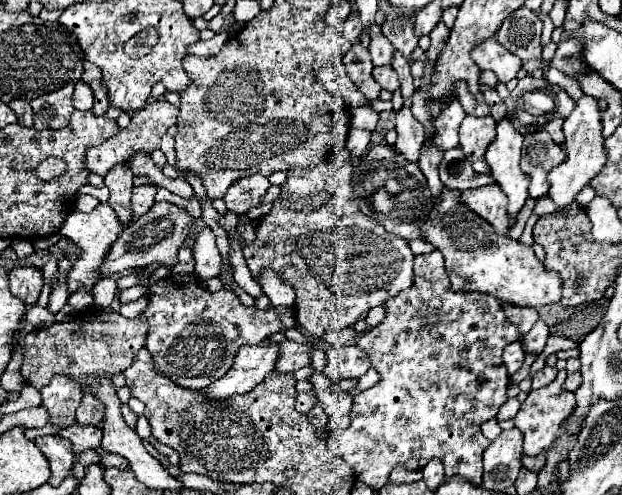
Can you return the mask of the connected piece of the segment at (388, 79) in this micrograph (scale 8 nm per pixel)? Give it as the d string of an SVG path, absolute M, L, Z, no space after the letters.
M374 68L372 76L374 76L374 80L376 80L384 90L388 90L388 92L394 92L394 90L400 88L398 76L396 76L396 72L394 72L392 68Z

